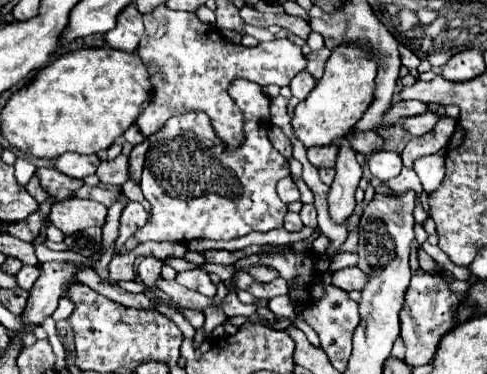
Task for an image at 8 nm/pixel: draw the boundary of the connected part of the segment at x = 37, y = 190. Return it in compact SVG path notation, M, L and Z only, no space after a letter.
M31 177L31 181L25 185L25 189L31 193L31 197L35 197L37 199L37 203L45 203L45 201L53 201L51 199L51 195L39 185L39 177Z

